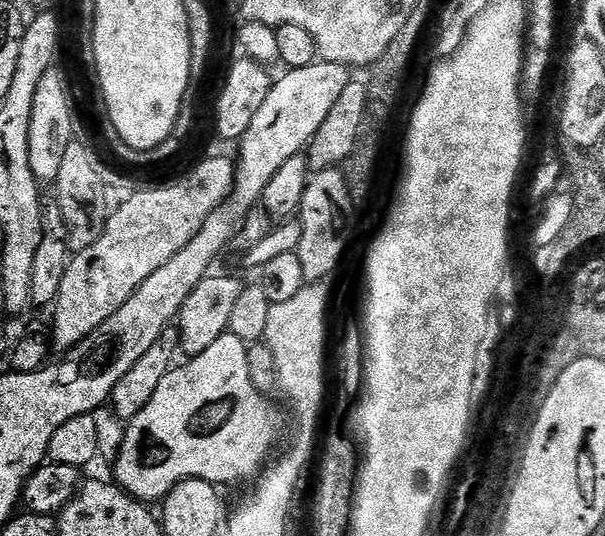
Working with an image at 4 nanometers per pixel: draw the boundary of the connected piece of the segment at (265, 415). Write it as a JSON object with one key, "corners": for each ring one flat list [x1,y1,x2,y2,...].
{"corners":[[232,334,221,335,212,345,212,349,204,349,204,353,193,356,186,364,175,366,164,377,164,381,160,381,160,389,156,389,156,393,152,393,152,397,148,401,148,405,144,405,144,409,140,409,140,413,136,413,136,417,129,420,126,428,126,436,122,442,122,447,118,451,118,458,113,460,114,467,113,478,118,486,136,500,141,500,146,505,157,504,166,498,166,494,178,484,181,479,203,479,215,485,222,485,225,479,250,479,263,470,262,462,270,455,270,450,274,447,274,442,282,435,282,415,278,412,278,407,273,403,273,398,267,397,263,392,256,389,256,385,252,385,252,377,248,377,248,353,246,352,248,344,240,341,240,337]]}

